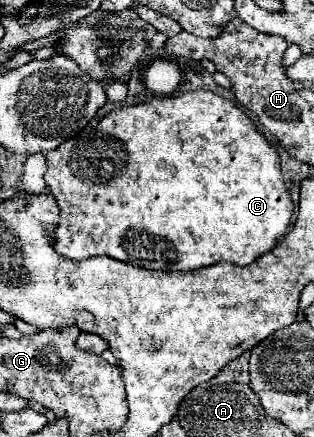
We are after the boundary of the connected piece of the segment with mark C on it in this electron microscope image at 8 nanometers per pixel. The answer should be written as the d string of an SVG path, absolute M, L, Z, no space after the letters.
M201 88L201 90L179 94L179 96L157 96L145 104L117 108L111 114L107 114L103 120L99 120L95 126L81 130L77 136L73 136L73 140L65 140L65 144L57 146L45 156L47 156L45 184L59 206L57 226L47 230L53 236L53 248L61 256L67 256L71 260L85 260L85 258L107 254L131 266L141 266L147 270L179 270L179 272L207 268L217 262L233 262L239 266L247 266L259 256L263 256L265 252L273 250L277 244L277 238L281 238L287 232L291 222L289 218L291 218L293 202L289 198L287 186L281 176L277 150L257 132L255 124L243 114L239 106L235 106L231 100L219 98L211 90Z

